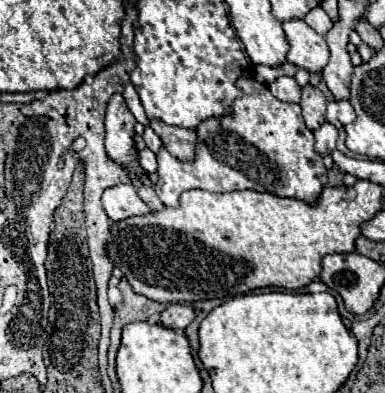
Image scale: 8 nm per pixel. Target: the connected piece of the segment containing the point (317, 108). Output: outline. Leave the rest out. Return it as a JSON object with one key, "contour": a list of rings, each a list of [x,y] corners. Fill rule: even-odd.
{"contour":[[[307,83],[301,89],[301,109],[303,109],[303,119],[311,131],[319,129],[325,123],[325,95],[321,93],[319,87],[313,87]]]}

